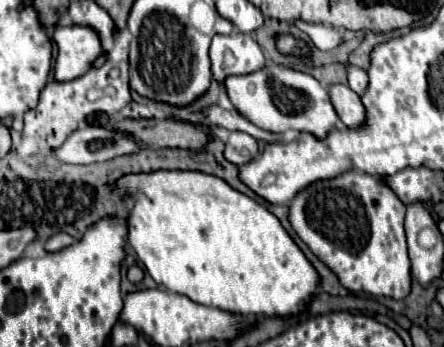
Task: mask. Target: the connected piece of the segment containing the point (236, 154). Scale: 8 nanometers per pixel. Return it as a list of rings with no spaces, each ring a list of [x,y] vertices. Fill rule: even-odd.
[[[235,131],[229,135],[227,145],[225,145],[225,159],[227,161],[241,167],[255,157],[257,157],[257,141],[251,135],[241,133],[241,131]]]

